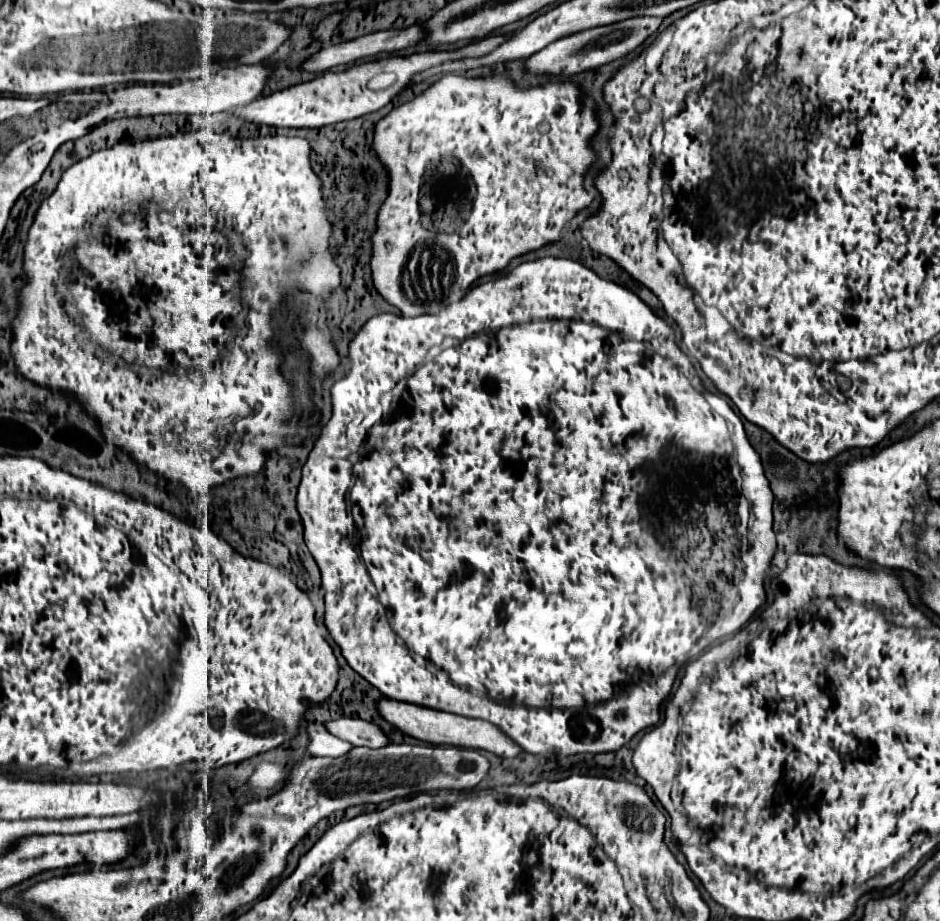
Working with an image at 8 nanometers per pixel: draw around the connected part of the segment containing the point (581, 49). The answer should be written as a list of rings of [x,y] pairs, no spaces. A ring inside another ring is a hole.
[[[638,16],[638,18],[630,18],[630,20],[622,20],[610,26],[598,26],[598,28],[590,28],[586,32],[576,32],[574,36],[564,36],[562,40],[556,40],[552,44],[548,44],[544,50],[532,54],[528,58],[528,68],[534,74],[578,74],[590,68],[598,68],[604,66],[608,62],[614,62],[618,58],[624,58],[626,54],[630,54],[632,50],[636,50],[640,44],[644,44],[644,40],[648,36],[652,36],[664,18],[656,18],[656,16]]]

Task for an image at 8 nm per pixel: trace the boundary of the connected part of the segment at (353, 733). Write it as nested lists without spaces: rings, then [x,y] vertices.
[[[338,718],[328,724],[324,724],[334,736],[340,736],[342,740],[348,740],[354,746],[366,746],[366,748],[382,748],[390,744],[390,738],[372,722],[360,720],[360,718]]]

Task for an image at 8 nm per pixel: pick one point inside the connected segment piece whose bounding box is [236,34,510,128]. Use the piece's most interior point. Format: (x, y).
(334, 97)

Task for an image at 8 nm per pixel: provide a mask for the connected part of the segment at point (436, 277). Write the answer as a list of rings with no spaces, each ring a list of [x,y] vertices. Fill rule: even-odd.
[[[450,74],[450,76],[442,76],[438,82],[434,82],[432,86],[428,86],[422,94],[418,94],[414,100],[396,106],[394,110],[390,110],[376,126],[374,126],[374,152],[378,156],[378,160],[382,160],[382,166],[386,168],[386,174],[390,176],[390,194],[386,196],[386,200],[382,202],[382,208],[378,210],[378,220],[376,220],[376,232],[372,234],[372,276],[374,276],[374,286],[378,288],[378,292],[382,292],[382,296],[386,296],[386,300],[390,300],[390,304],[394,304],[402,316],[418,316],[418,314],[438,314],[438,306],[440,304],[448,304],[454,300],[460,300],[460,296],[466,296],[468,288],[472,286],[472,282],[476,282],[482,276],[488,274],[498,274],[502,270],[508,268],[508,264],[512,262],[512,258],[516,256],[524,256],[528,252],[534,252],[546,244],[558,242],[562,240],[562,236],[566,234],[566,228],[570,224],[570,220],[590,204],[590,198],[586,196],[584,190],[584,176],[590,168],[590,164],[596,162],[596,152],[592,148],[592,138],[598,132],[598,118],[596,118],[596,102],[586,96],[574,82],[546,82],[544,86],[530,86],[530,88],[522,88],[518,84],[514,84],[514,80],[510,80],[506,74],[492,74],[486,78],[466,78],[466,76],[458,76],[458,74]],[[442,158],[456,158],[460,162],[462,168],[468,170],[468,174],[472,176],[474,184],[476,184],[476,198],[474,198],[474,206],[470,210],[468,220],[452,234],[442,234],[442,242],[436,242],[436,234],[428,232],[422,228],[420,222],[420,210],[418,210],[418,198],[420,198],[420,186],[422,186],[422,174],[424,168],[430,162],[438,162]]]

